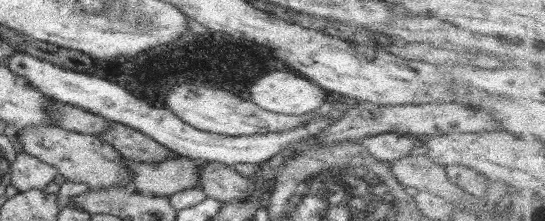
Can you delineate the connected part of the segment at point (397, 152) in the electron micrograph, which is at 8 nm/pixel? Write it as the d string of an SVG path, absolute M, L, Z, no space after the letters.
M381 133L357 139L357 143L365 146L373 158L385 161L388 164L411 155L411 150L417 146L419 140L414 137L398 133Z

